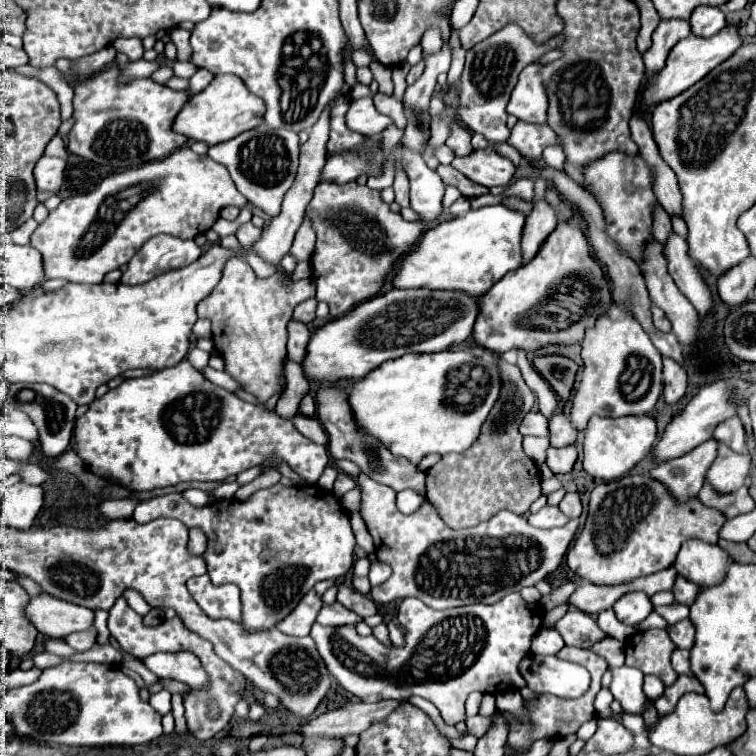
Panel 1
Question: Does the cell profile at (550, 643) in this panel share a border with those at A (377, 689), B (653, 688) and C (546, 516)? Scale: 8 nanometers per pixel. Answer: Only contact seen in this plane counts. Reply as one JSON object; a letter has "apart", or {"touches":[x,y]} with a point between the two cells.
{"A":{"touches":[532,637]},"B":"apart","C":"apart"}

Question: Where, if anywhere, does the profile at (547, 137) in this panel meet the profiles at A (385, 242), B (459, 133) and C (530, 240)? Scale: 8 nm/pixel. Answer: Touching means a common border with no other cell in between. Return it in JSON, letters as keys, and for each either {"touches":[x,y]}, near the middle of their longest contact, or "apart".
{"A":"apart","B":"apart","C":"apart"}

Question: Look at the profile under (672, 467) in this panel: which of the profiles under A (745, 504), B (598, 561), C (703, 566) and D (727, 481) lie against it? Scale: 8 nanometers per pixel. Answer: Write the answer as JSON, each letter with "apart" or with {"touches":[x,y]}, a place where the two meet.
{"A":{"touches":[700,490]},"B":{"touches":[668,491]},"C":"apart","D":{"touches":[711,463]}}

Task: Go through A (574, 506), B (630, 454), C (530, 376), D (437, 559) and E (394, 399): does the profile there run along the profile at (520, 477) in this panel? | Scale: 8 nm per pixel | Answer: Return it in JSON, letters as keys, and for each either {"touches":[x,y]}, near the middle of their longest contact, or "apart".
{"A":"apart","B":"apart","C":{"touches":[526,382]},"D":{"touches":[473,525]},"E":{"touches":[488,414]}}

